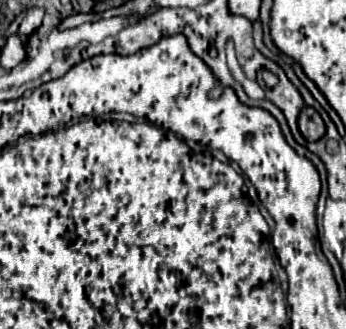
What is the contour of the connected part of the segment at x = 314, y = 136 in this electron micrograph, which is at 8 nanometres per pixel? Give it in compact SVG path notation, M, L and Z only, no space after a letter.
M304 106L298 116L298 127L307 142L314 142L325 135L326 127L318 112L310 107Z

